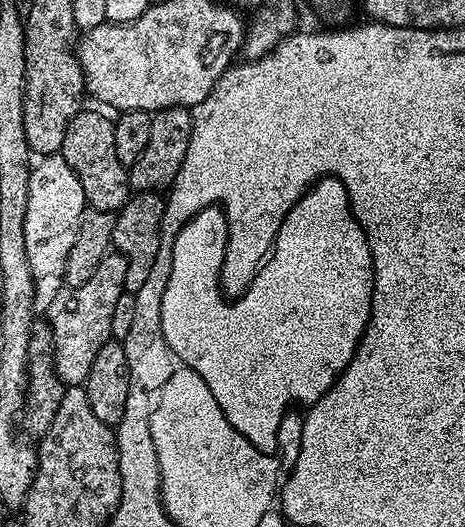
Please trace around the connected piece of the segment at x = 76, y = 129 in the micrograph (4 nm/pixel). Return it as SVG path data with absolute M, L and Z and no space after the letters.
M81 111L66 127L66 139L62 139L59 156L70 163L74 175L82 183L82 191L87 208L97 209L115 214L126 204L130 196L128 169L118 163L118 155L114 155L113 118L103 117L100 113Z

